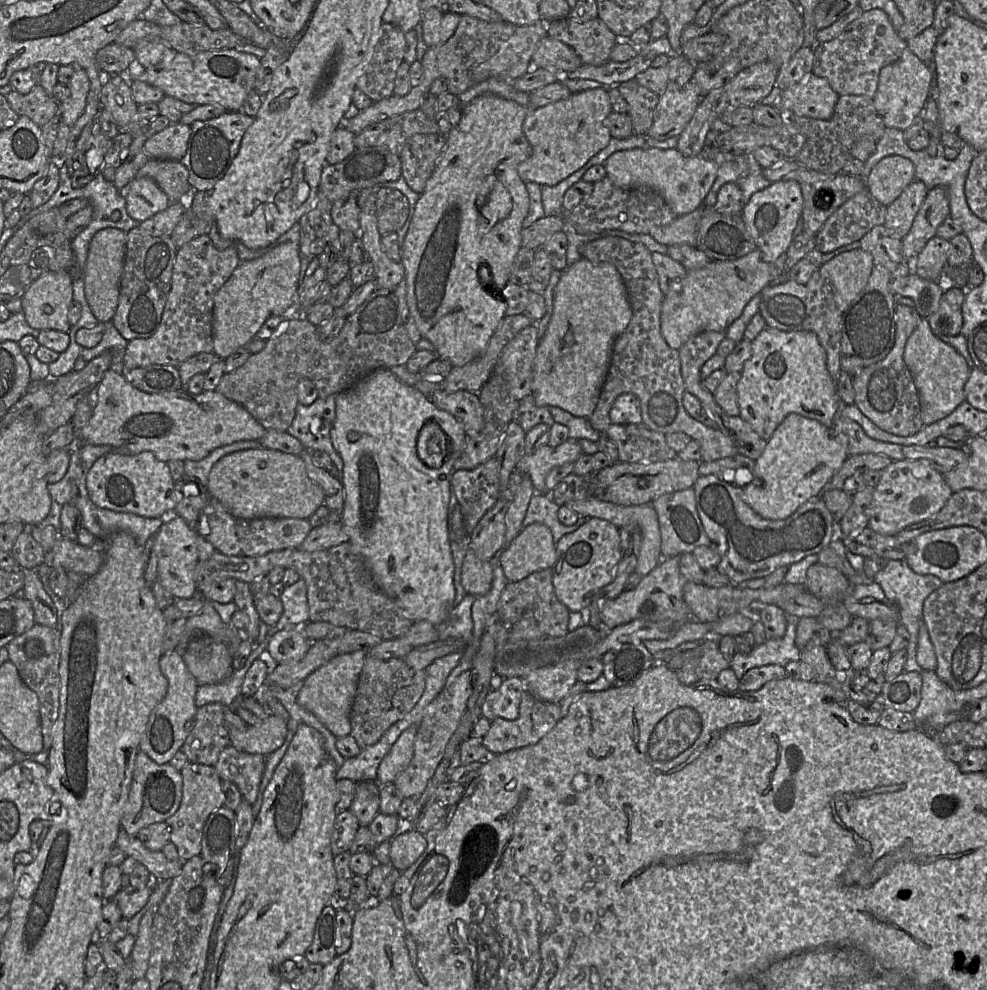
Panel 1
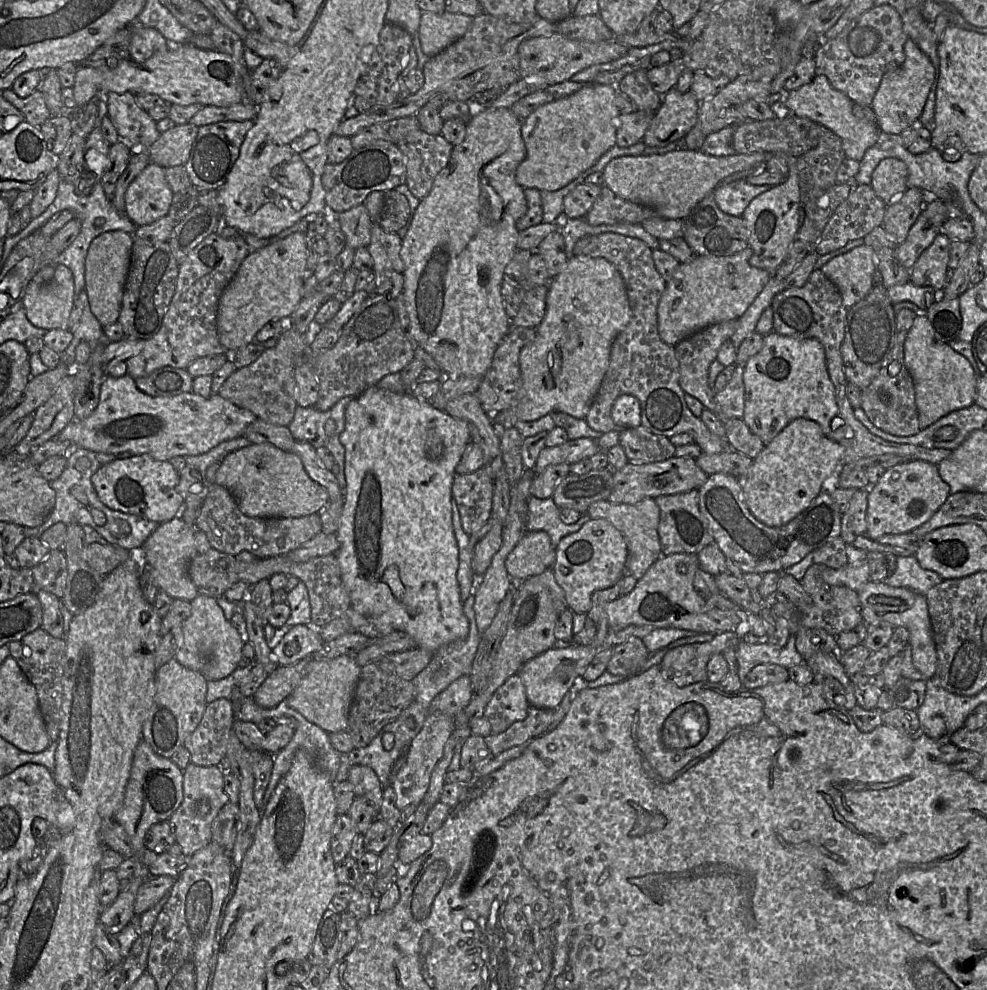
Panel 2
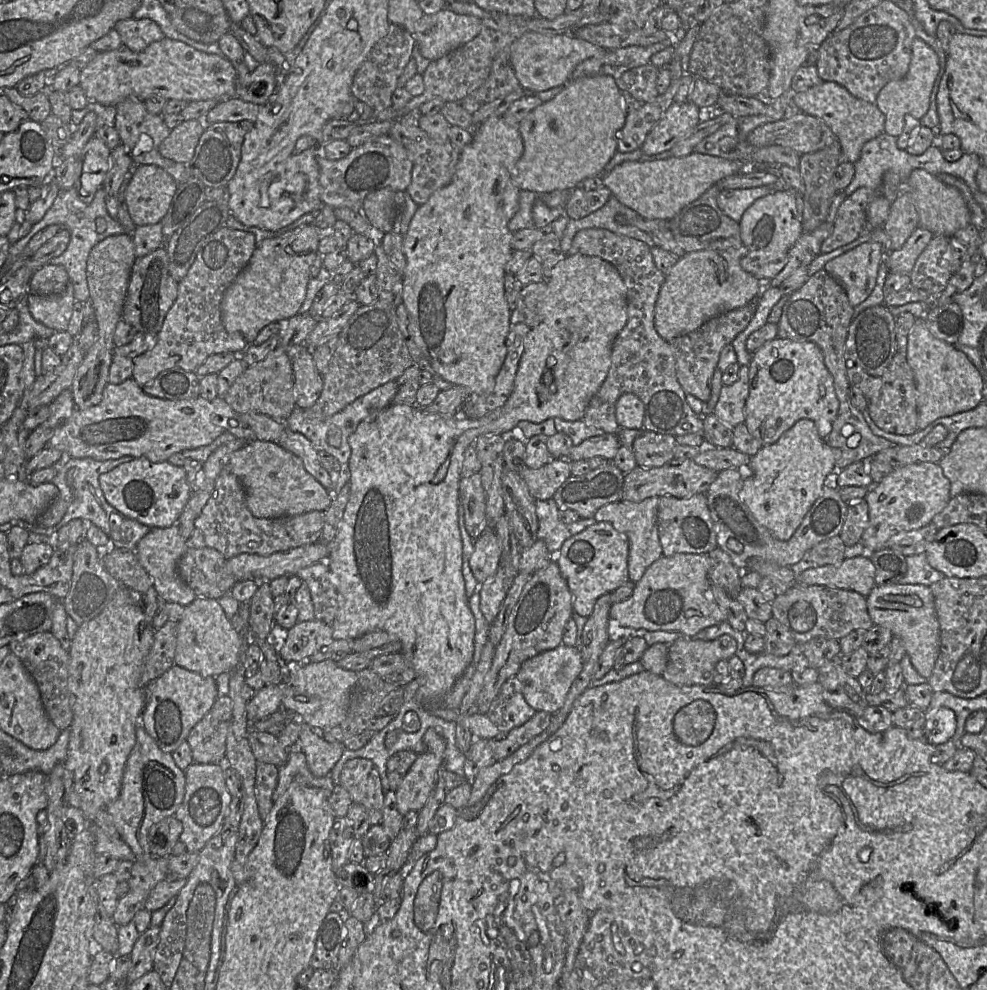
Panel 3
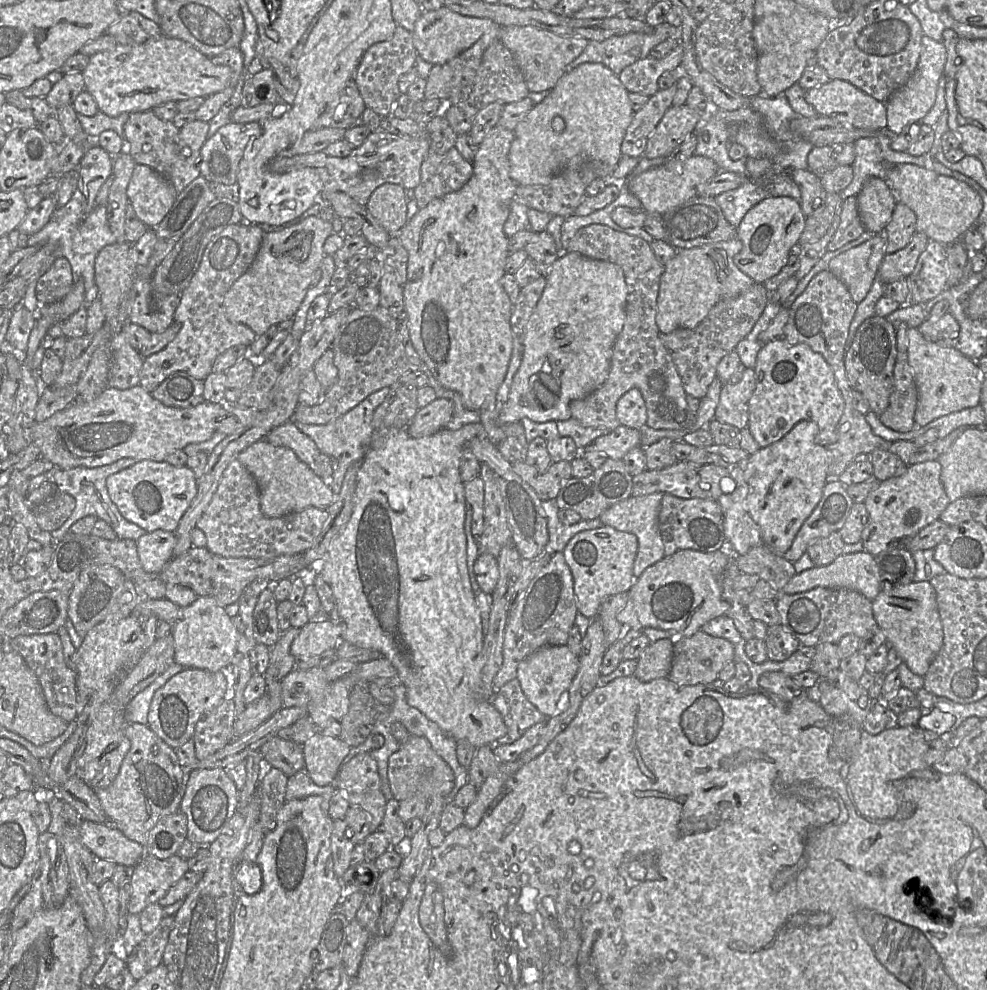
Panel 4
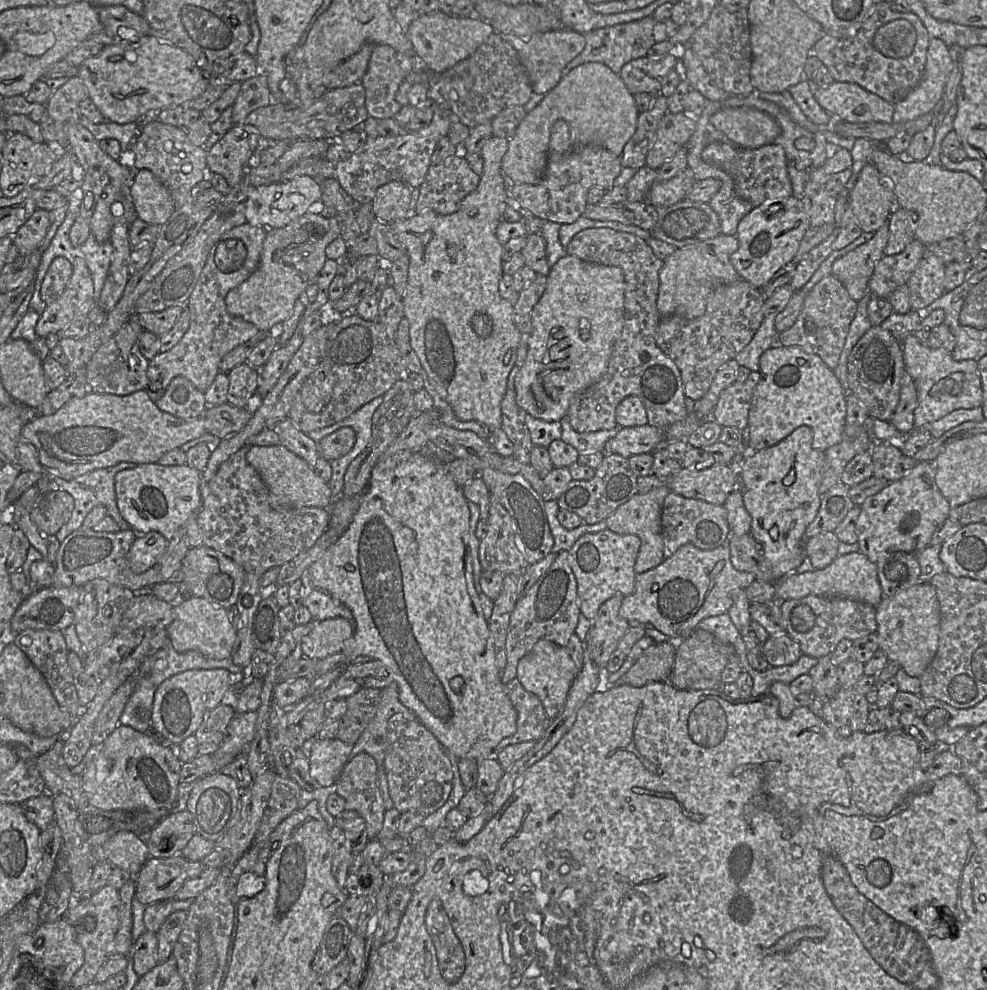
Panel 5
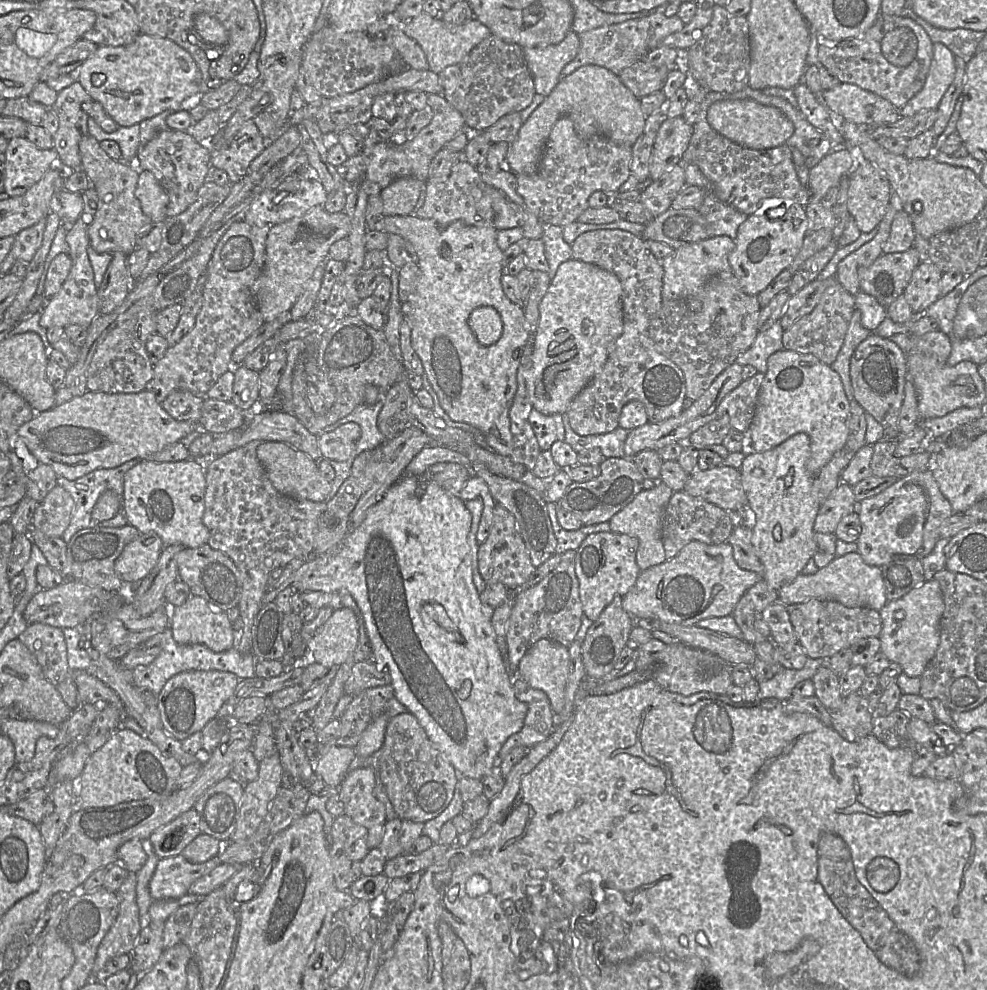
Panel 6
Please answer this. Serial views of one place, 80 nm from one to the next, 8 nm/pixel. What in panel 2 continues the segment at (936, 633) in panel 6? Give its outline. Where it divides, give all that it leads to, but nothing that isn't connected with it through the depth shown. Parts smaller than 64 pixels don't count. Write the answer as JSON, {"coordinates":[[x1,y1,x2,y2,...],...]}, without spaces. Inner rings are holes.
{"coordinates":[[868,581,859,591,861,615,866,624,888,622,909,631,909,645,914,667,926,678,931,679,937,668,937,652,933,639,926,595,907,588,892,587,884,582]]}

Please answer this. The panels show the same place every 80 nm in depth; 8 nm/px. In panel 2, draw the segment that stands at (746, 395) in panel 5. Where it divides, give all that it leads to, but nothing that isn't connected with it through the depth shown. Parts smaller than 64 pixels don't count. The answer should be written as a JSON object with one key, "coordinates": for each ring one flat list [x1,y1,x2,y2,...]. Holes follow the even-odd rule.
{"coordinates":[[737,365,732,379,720,392,716,392,715,400,721,413,728,419,743,419,745,409,745,365]]}

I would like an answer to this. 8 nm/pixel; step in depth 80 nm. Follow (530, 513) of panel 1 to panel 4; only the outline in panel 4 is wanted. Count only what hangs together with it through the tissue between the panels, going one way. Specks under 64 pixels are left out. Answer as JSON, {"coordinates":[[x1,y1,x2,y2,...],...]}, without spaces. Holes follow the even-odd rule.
{"coordinates":[[556,499,542,501,542,508,547,516,547,528,549,541,545,548,545,553,552,556,558,552,563,552,569,541,582,531,592,530,603,526,599,518,593,520,581,520,576,524,564,524,559,518,559,507]]}

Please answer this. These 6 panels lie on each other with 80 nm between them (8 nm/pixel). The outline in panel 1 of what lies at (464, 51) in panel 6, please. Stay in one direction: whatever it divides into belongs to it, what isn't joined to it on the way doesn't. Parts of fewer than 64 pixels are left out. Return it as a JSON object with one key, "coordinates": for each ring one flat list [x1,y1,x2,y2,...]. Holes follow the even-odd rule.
{"coordinates":[[431,8,422,14,423,39,428,47,446,43,454,34,461,15]]}

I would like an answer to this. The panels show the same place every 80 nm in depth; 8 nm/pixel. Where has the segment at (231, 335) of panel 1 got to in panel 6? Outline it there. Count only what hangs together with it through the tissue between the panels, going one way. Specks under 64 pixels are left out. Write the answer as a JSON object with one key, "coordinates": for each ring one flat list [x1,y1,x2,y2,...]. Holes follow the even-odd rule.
{"coordinates":[[316,206,303,216,272,225,266,239,264,268,254,282,251,293,264,322,273,321,281,313,290,311,315,269,329,258,330,246,337,240,347,238,350,232,350,219,342,211,329,213,322,206]]}

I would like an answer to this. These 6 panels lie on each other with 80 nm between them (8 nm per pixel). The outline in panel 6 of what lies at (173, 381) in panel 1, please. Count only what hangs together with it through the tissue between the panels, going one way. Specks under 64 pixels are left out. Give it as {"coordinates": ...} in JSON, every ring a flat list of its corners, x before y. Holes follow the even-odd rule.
{"coordinates":[[177,389,161,403,162,408,178,421,199,423,205,395]]}

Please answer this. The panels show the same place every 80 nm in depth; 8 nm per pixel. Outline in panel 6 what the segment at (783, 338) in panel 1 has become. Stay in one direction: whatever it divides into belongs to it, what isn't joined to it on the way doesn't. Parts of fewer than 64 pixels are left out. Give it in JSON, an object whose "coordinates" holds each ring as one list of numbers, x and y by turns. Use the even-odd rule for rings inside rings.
{"coordinates":[[785,349,772,354,767,366,750,427,754,451,772,450,793,435,805,433,810,437,811,448,807,471,816,477,837,452,846,448,850,403,841,378,814,355]]}

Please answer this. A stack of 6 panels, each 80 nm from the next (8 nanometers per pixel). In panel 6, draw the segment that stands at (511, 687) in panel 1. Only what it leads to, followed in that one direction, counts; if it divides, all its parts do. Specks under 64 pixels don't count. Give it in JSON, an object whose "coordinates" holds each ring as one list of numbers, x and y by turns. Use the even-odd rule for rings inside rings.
{"coordinates":[[512,672,516,698,527,704,528,711,520,731,508,737,501,747,498,757,504,758,515,747,531,748,546,740,556,726,556,716,552,711,547,694,532,688,527,682]]}

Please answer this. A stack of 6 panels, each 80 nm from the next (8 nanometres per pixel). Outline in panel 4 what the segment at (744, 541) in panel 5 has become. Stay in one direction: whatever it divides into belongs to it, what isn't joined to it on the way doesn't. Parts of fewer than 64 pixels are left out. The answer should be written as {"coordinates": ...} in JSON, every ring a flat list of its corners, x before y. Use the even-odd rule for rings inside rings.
{"coordinates":[[760,545,746,554,734,556,742,573,755,574,781,591,796,575,793,563,775,555,767,546]]}

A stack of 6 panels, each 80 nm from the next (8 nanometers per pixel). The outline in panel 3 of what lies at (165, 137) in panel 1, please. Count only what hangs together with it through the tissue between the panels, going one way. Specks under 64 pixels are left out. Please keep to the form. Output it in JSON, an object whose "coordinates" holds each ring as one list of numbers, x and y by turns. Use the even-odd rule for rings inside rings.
{"coordinates":[[183,121,160,144,161,155,175,162,190,163,205,128,204,121]]}

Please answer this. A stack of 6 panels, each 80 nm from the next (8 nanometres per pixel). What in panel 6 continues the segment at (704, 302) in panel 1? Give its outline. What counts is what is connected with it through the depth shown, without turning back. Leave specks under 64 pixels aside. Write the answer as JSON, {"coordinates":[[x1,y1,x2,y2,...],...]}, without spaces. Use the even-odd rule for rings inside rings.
{"coordinates":[[717,236,674,249,662,260,664,269,662,303,674,299,685,300,690,310,700,311,702,309,702,289,705,283,721,272,732,271,728,256,735,246,735,240,730,237]]}

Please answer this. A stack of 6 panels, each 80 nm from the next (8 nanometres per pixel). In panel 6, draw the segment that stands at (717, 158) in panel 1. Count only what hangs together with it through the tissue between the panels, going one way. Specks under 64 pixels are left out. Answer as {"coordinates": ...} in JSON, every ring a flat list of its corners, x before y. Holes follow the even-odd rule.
{"coordinates":[[713,185,706,192,698,211,706,220,708,238,728,236,735,240,739,226,748,218,748,215,720,201]]}

